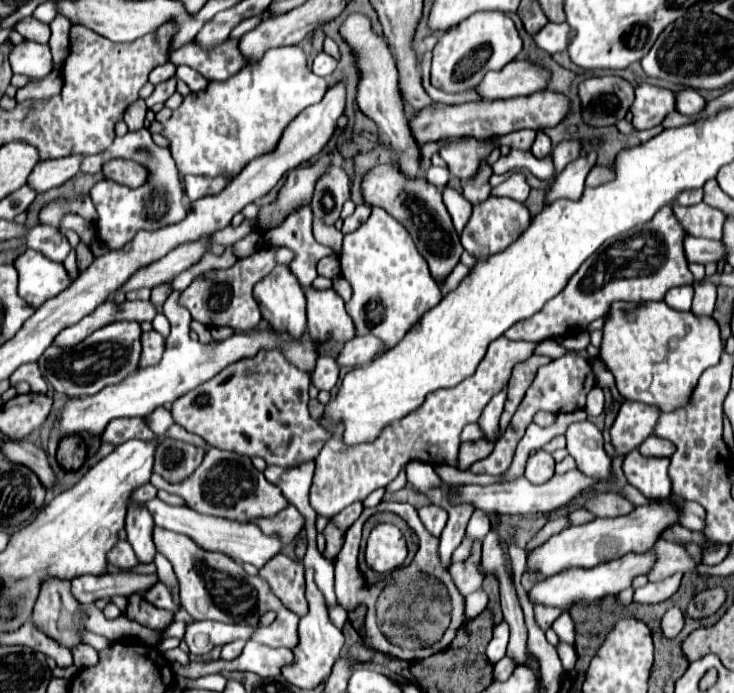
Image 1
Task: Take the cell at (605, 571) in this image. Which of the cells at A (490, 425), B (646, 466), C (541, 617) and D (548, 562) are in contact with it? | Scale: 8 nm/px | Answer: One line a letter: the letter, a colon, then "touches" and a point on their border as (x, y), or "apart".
A: apart
B: apart
C: touches (548, 606)
D: touches (598, 564)

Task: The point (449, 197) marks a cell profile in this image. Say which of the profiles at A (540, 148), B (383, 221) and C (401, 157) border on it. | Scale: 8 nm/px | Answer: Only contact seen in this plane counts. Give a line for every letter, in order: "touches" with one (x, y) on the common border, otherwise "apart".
A: apart
B: apart
C: apart

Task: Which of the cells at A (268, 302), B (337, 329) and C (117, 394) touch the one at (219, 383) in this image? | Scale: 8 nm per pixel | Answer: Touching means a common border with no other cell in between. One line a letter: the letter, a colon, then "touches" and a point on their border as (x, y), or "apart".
A: apart
B: apart
C: touches (244, 359)

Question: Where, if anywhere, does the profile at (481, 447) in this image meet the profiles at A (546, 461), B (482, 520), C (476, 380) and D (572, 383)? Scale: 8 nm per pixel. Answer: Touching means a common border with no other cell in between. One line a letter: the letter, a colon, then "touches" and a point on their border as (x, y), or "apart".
A: apart
B: apart
C: touches (457, 454)
D: touches (483, 457)

